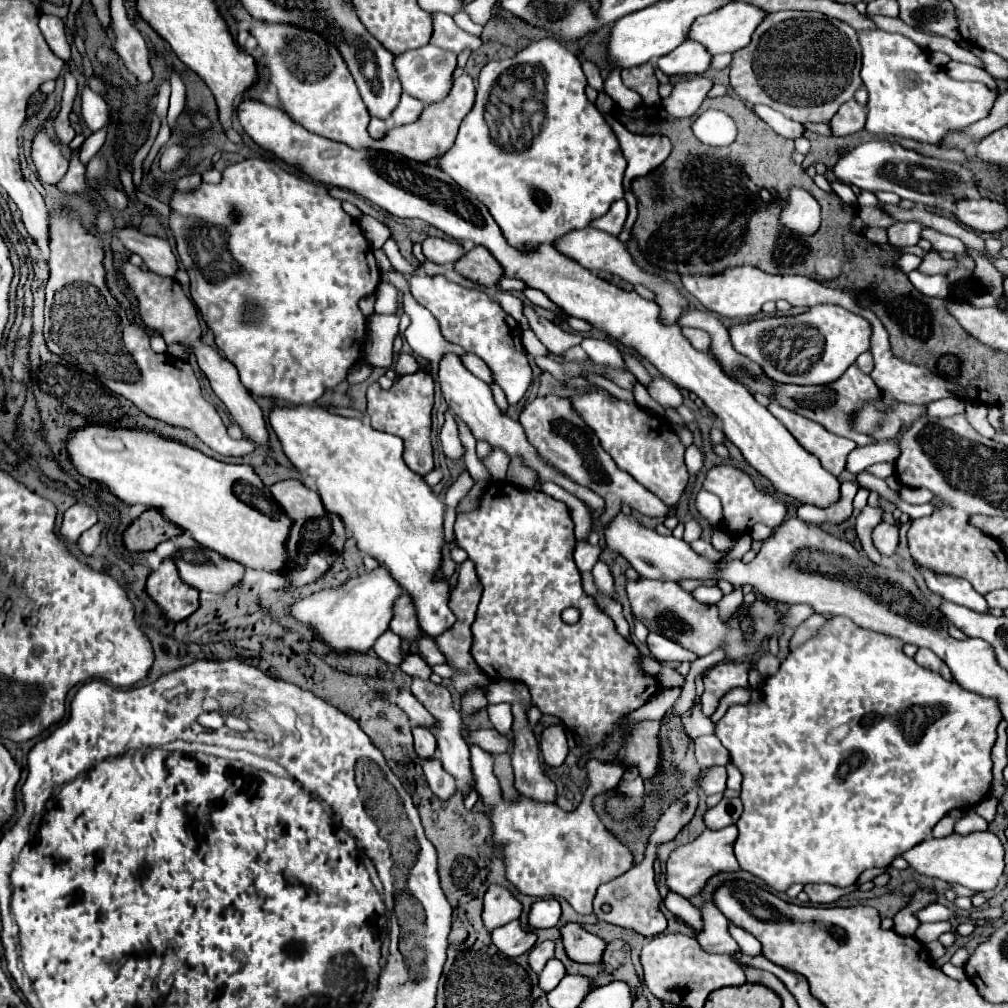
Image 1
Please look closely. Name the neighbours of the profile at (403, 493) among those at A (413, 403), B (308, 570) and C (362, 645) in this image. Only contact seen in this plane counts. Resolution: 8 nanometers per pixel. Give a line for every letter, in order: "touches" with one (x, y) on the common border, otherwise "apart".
A: touches (403, 446)
B: touches (331, 512)
C: touches (391, 576)

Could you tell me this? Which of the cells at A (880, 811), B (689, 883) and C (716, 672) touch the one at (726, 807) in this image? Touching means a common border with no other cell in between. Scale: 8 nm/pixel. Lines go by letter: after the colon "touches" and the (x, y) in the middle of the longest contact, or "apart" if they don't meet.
A: touches (742, 810)
B: touches (721, 827)
C: apart

